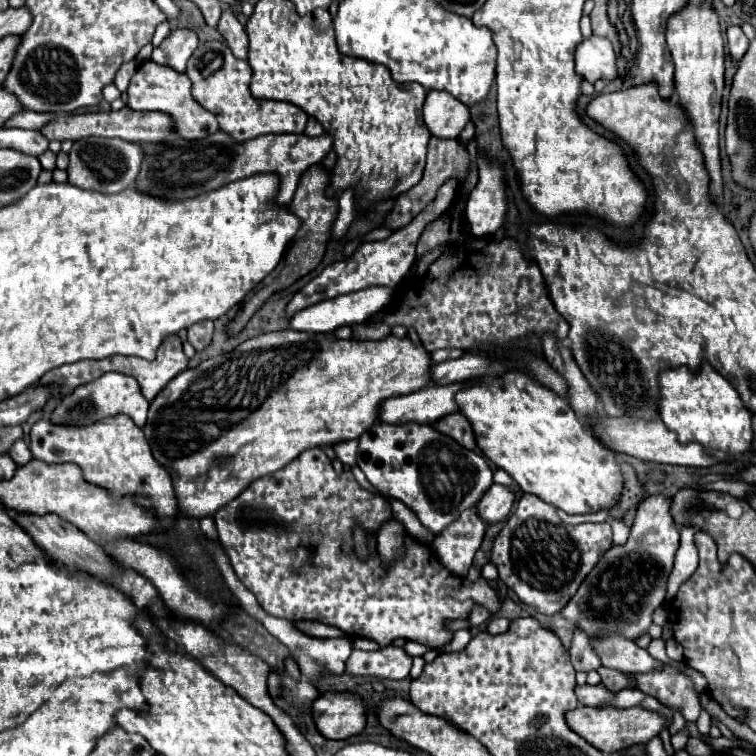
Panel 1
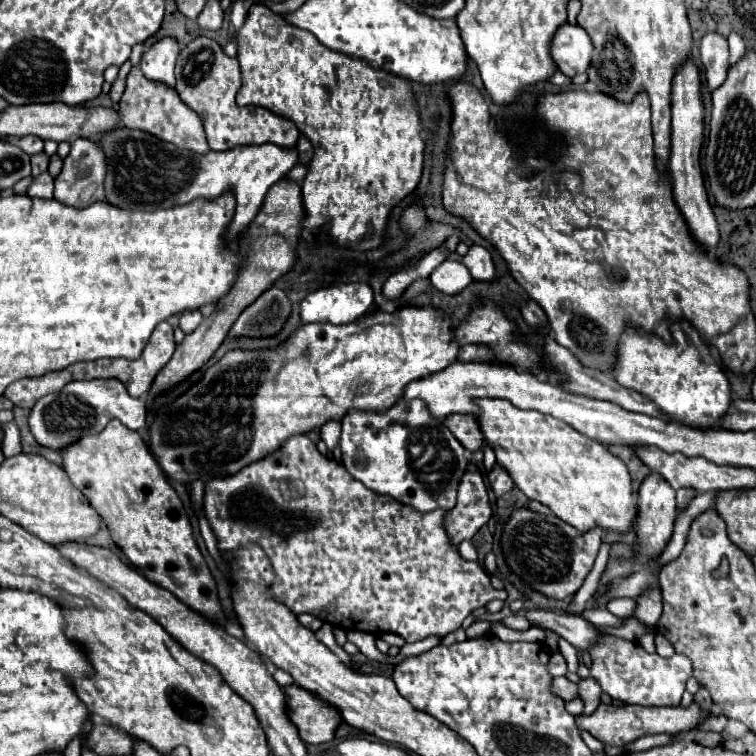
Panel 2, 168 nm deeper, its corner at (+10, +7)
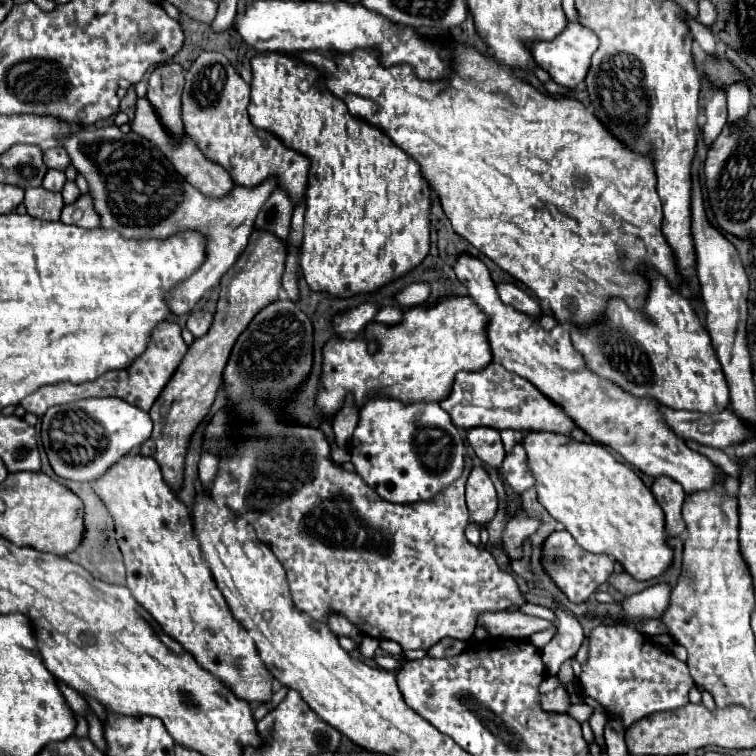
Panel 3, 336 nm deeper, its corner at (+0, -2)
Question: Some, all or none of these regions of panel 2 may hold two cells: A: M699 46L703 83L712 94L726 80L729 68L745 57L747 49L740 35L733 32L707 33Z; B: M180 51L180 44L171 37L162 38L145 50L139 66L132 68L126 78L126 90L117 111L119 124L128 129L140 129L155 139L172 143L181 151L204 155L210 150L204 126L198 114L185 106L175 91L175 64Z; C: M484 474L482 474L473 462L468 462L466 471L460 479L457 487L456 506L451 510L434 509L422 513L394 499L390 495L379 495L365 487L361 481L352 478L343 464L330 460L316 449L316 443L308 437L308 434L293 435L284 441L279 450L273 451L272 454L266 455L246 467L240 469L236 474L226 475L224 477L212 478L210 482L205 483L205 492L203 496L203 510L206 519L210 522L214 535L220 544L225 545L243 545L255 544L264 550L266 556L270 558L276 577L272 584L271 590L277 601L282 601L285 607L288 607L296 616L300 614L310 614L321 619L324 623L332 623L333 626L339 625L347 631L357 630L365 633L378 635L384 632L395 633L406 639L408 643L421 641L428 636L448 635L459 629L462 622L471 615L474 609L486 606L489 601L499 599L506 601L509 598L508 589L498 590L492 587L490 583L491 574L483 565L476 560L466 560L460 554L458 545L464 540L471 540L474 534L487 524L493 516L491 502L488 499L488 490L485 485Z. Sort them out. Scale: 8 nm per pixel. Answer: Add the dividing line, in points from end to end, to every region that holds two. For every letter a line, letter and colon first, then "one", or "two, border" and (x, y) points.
A: two, border (726, 34), (728, 51), (729, 67)
B: two, border (139, 66), (138, 68), (145, 78), (174, 88)
C: two, border (448, 510), (444, 519), (445, 530), (449, 538), (457, 546)

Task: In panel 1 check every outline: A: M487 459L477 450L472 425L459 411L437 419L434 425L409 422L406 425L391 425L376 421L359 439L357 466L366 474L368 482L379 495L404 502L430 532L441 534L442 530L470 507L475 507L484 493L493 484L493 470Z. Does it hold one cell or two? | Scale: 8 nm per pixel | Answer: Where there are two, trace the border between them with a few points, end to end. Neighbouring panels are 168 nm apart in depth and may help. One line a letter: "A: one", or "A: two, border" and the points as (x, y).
A: two, border (433, 427), (442, 433), (446, 433), (469, 449), (474, 448), (476, 450)

